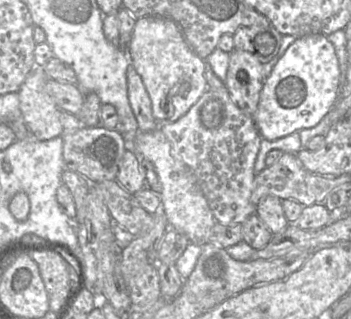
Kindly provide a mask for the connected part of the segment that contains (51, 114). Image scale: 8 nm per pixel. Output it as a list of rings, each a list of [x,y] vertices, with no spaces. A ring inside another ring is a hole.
[[[35,67],[18,91],[21,119],[31,136],[40,141],[62,136],[61,110],[45,92],[49,78],[43,67]]]

